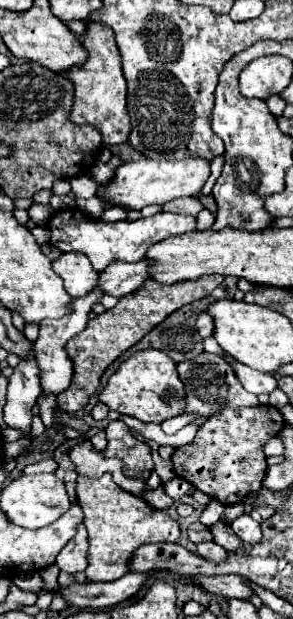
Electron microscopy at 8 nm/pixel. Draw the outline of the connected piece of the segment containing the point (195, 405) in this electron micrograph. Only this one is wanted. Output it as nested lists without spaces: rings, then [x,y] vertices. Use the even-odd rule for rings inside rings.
[[[203,352],[201,356],[197,356],[193,360],[181,362],[177,366],[177,370],[185,384],[187,400],[189,400],[189,406],[185,408],[185,412],[199,412],[201,416],[209,418],[209,416],[221,412],[221,408],[241,408],[241,406],[257,406],[259,404],[255,394],[245,392],[243,384],[233,376],[233,370],[225,364],[225,360],[221,356]]]

